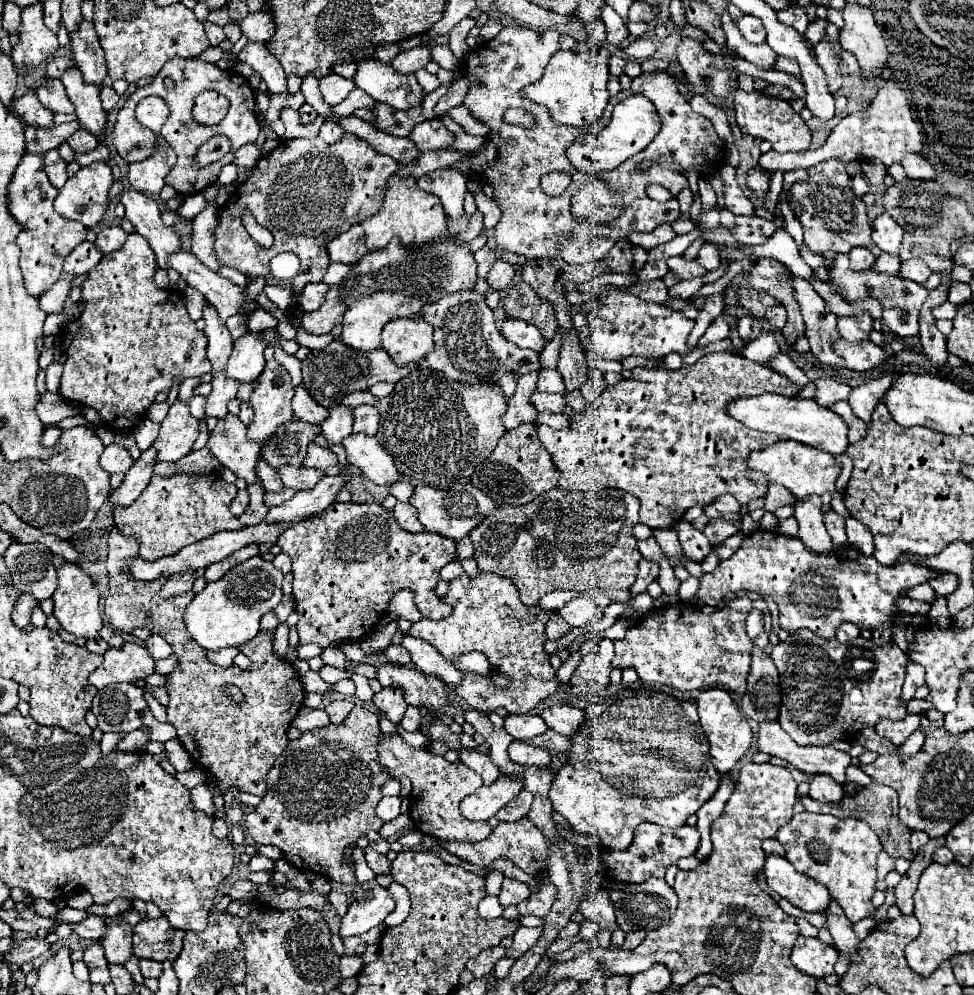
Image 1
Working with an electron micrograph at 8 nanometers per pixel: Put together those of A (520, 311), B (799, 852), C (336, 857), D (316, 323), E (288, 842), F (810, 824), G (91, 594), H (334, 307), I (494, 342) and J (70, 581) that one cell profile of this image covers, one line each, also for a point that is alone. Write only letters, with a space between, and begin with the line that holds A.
A
B F
C E
D H
G J
I

